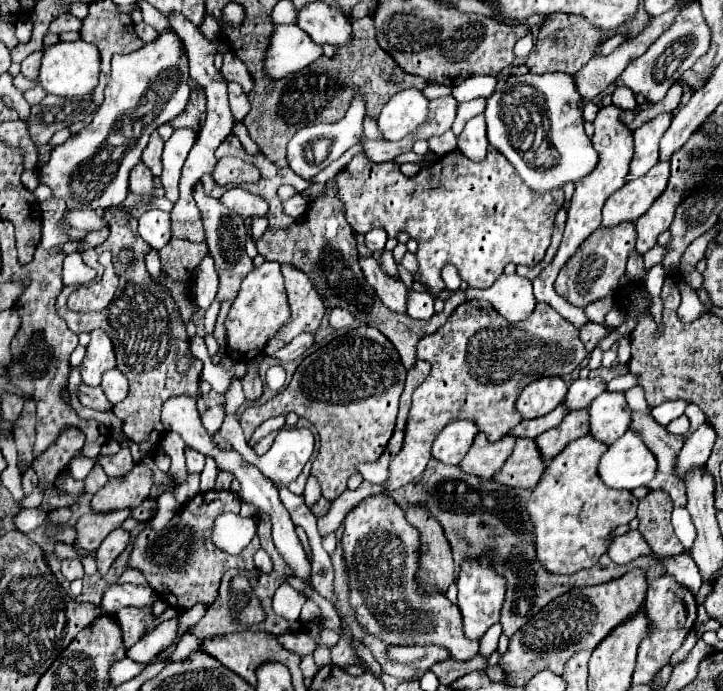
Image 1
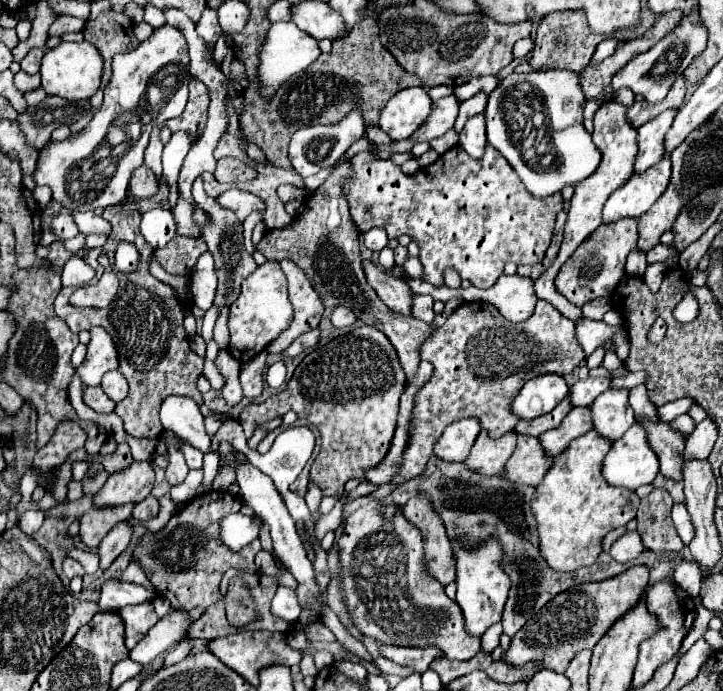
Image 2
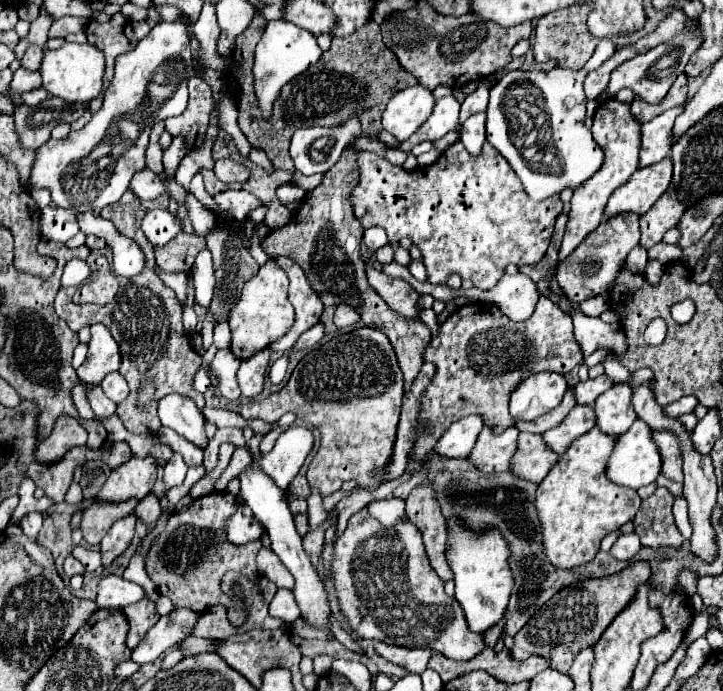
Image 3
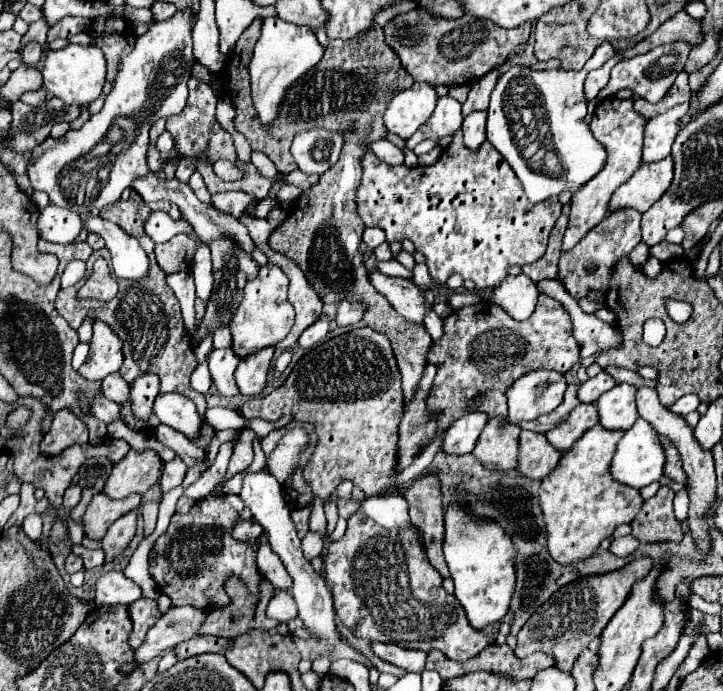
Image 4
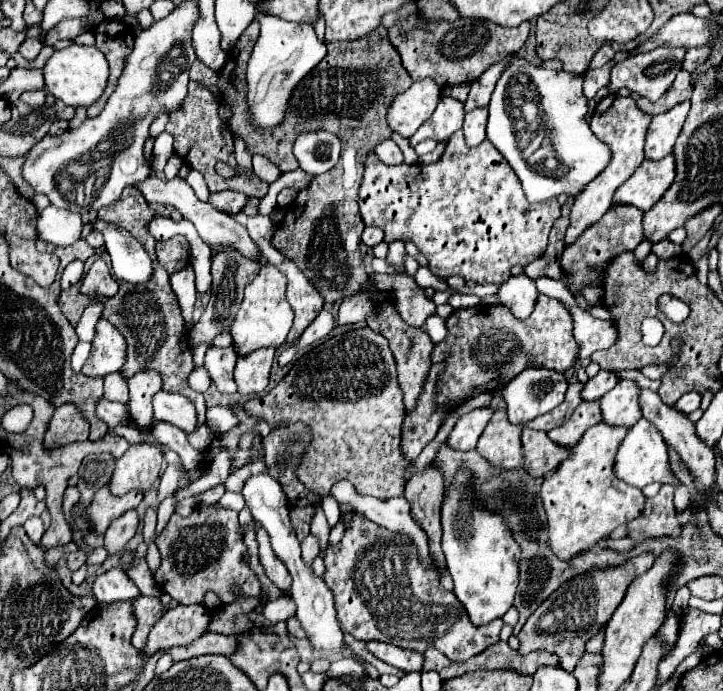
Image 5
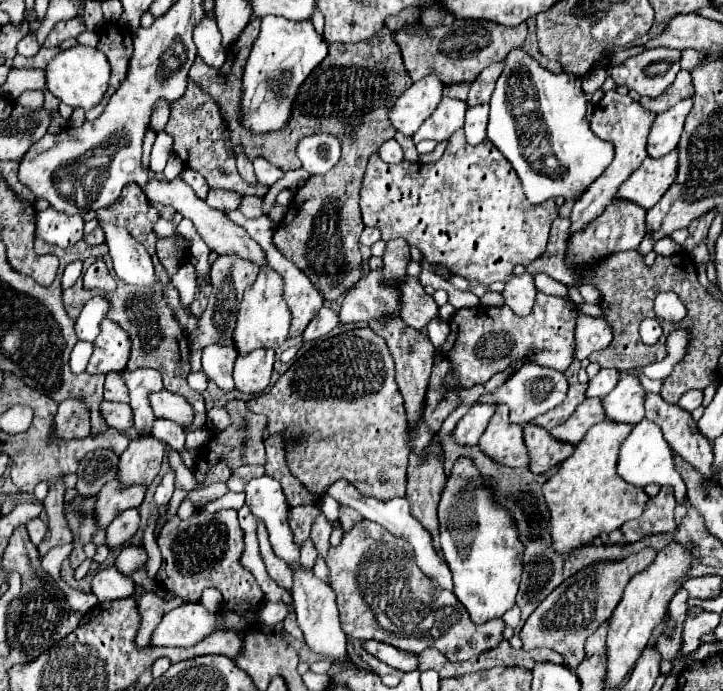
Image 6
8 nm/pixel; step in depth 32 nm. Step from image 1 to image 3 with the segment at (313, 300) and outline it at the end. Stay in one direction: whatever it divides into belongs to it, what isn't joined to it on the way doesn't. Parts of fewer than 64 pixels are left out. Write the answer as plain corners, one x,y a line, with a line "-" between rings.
276,256
274,262
286,272
286,276
290,278
290,288
288,288
288,300
292,302
294,310
296,310
296,322
292,326
292,330
288,330
286,336
282,336
276,344
272,344
270,348
274,352
288,352
292,348
292,344
296,344
298,336
312,328
312,324
316,324
320,320
322,314
322,300
318,298
318,294
312,290
312,286
308,284
302,268
298,264
294,264
290,258
286,256

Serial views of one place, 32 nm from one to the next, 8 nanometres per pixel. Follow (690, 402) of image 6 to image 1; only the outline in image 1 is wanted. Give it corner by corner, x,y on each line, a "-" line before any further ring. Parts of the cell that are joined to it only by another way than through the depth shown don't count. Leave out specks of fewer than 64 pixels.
686,400
664,402
664,404
656,406
656,408
652,408
652,418
654,418
656,422
660,422
662,426
666,426
666,424
670,424
672,420
676,420
678,416
682,416
684,410
688,408
688,404
690,404
690,402
686,402

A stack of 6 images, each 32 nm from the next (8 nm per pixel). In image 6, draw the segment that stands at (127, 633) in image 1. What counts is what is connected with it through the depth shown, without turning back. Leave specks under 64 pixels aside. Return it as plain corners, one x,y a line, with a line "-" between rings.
146,592
138,600
138,608
140,608
140,614
142,614
142,626
140,626
140,632
136,634
136,644
148,646
152,632
156,630
156,626
160,624
162,616
168,610
168,602
164,598
158,598
154,592

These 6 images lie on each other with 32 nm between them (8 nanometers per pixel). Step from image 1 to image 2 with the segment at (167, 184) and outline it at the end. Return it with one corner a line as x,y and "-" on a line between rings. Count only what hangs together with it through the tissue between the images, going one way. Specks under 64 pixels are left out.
178,132
170,138
170,142
164,146
164,154
162,154
162,166
164,166
164,172
162,172
162,180
169,186
168,202
171,205
171,209
174,208
176,200
178,200
177,186
178,186
178,174
180,172
180,164
184,160
184,156
188,154
190,150
190,138
186,132

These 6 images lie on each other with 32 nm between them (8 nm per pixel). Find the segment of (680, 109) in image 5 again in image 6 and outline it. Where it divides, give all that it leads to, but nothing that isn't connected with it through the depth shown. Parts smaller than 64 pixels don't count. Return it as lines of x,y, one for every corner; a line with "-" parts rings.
686,98
656,116
656,124
652,126
652,132
648,136
648,156
660,158
678,146
680,134
684,130
684,120
690,110
692,98

